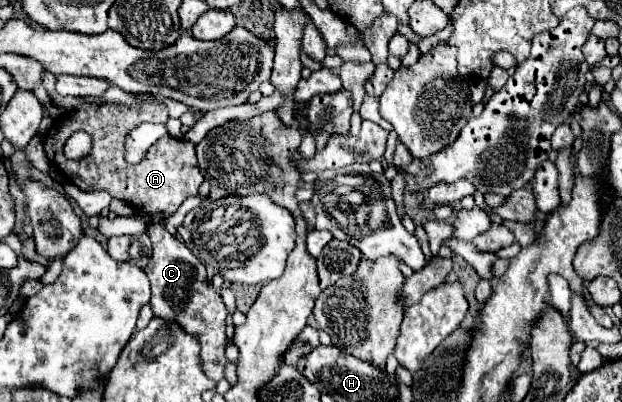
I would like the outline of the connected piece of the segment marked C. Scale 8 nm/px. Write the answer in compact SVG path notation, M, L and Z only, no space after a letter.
M148 216L146 232L152 242L152 258L144 272L150 278L152 286L152 300L154 300L154 316L168 318L178 322L186 332L198 336L200 340L200 358L202 370L212 380L220 382L224 378L226 366L226 306L222 296L208 284L204 264L186 248L182 240L176 240L164 226L164 216Z

